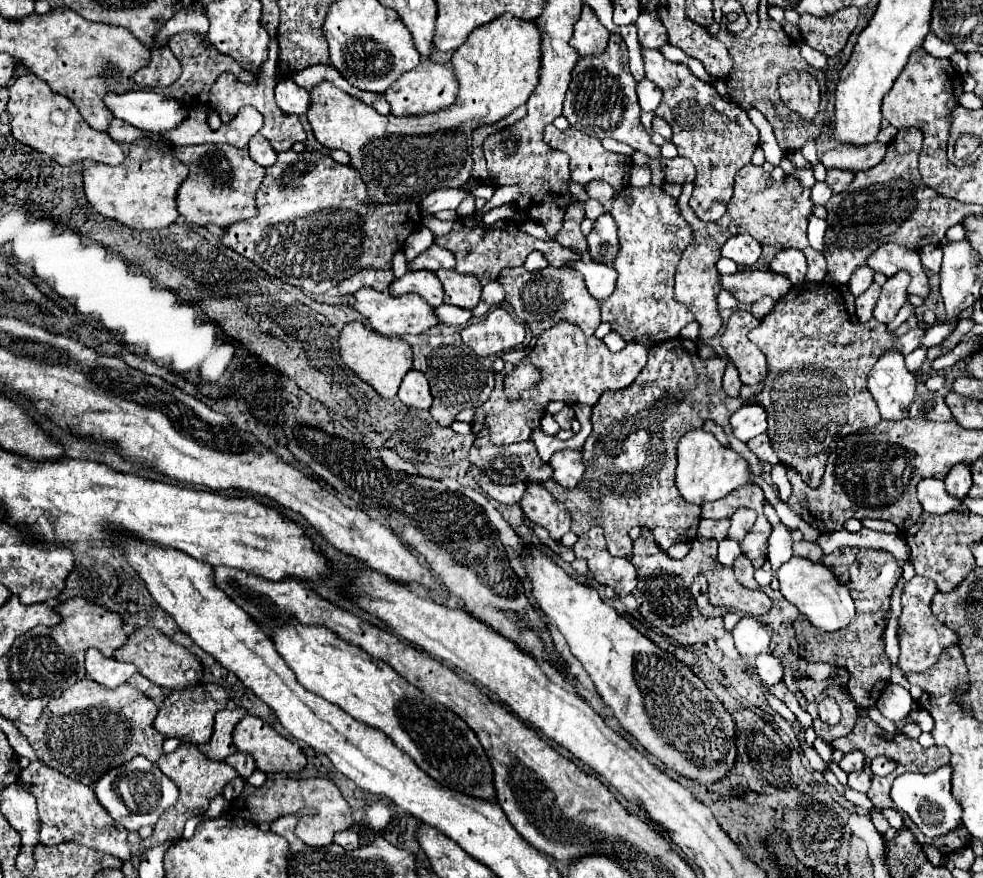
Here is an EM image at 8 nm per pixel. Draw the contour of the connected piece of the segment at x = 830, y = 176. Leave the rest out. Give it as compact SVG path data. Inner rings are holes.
M831 169L831 171L827 171L827 185L833 189L833 193L841 193L841 191L845 191L849 187L853 177L855 177L853 171Z

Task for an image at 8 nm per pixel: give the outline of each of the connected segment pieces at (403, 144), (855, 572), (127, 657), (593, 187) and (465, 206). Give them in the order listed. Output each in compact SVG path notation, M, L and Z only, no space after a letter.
M501 15L493 23L477 27L469 39L455 51L451 59L455 67L455 77L461 81L461 89L453 107L419 117L393 117L379 115L373 107L361 103L355 97L349 97L333 83L319 83L309 91L311 107L307 119L313 127L313 133L321 145L330 149L343 149L351 155L351 165L361 173L367 183L369 197L379 199L381 203L421 203L429 191L445 187L463 187L471 177L471 133L473 129L489 123L497 123L507 117L519 105L525 105L531 93L539 83L541 69L541 31L537 31L537 21L517 19L515 15Z
M841 547L831 555L825 555L823 565L835 573L835 577L845 583L851 591L851 597L855 599L855 617L853 621L839 631L821 631L815 629L803 615L797 617L793 623L797 643L799 643L799 655L807 661L821 661L821 663L833 663L839 667L845 667L851 673L849 691L857 707L871 707L879 699L881 691L889 685L891 677L891 661L883 651L881 635L885 629L885 613L889 611L889 599L895 583L899 581L903 569L897 563L897 559L883 551L883 549L869 549L869 547Z
M141 627L135 633L131 633L127 643L115 653L115 659L133 663L143 677L167 689L191 689L199 685L203 677L203 665L199 657L195 657L183 645L173 643L167 635L163 635L163 631L155 627Z
M593 181L593 183L587 183L585 185L585 191L587 191L587 195L591 197L591 199L597 199L599 203L609 203L611 199L613 199L613 195L615 195L615 189L609 185L609 183L605 183L605 181Z
M465 190L466 197L463 199L461 204L459 205L457 211L457 215L460 218L469 218L474 216L475 212L475 197L471 191Z

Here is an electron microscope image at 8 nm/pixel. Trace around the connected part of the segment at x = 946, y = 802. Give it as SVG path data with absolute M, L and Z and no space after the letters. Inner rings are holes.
M945 765L929 775L921 773L903 773L895 779L891 789L891 799L895 807L911 817L911 821L921 829L925 837L941 837L949 831L955 831L961 819L961 805L951 795L951 765Z

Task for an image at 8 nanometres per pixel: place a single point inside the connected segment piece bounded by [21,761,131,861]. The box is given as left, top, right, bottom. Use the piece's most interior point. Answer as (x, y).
(69, 811)

